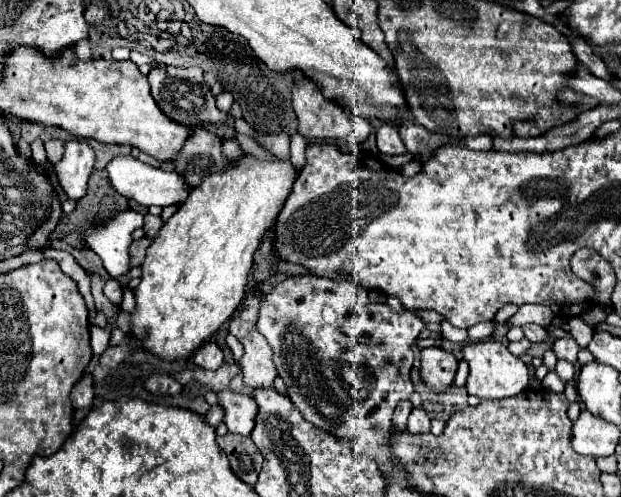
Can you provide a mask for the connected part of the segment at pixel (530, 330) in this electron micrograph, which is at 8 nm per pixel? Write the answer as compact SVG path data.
M530 323L530 325L524 325L522 329L524 329L524 337L526 337L528 341L532 341L532 343L542 343L542 341L546 341L546 339L548 339L546 329L544 329L544 327L540 327L540 325Z

